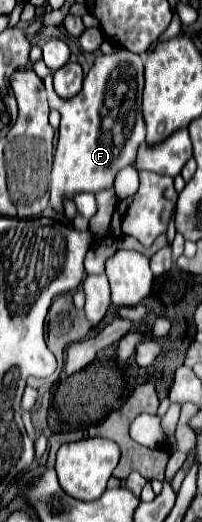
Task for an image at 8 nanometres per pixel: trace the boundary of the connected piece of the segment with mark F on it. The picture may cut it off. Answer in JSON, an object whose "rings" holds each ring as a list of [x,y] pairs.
{"rings":[[[124,49],[96,57],[84,77],[82,91],[72,99],[60,99],[54,93],[52,78],[48,75],[43,79],[49,107],[60,113],[58,145],[50,175],[50,207],[62,213],[62,197],[112,187],[116,173],[134,161],[138,145],[146,139],[142,119],[144,61]]]}

